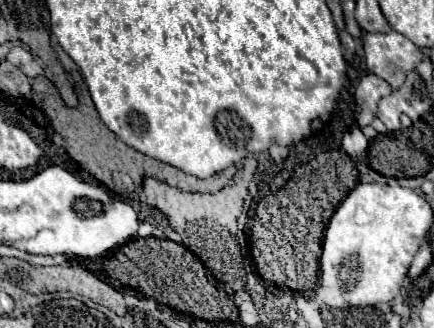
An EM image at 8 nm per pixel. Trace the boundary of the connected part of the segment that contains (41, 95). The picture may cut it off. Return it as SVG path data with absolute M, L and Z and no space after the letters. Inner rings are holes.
M43 75L33 79L33 93L35 93L33 97L35 97L37 105L47 105L45 113L47 113L53 129L63 137L69 157L75 159L81 165L81 169L91 173L97 181L101 181L113 193L117 193L117 195L121 195L125 199L137 201L139 195L141 195L141 179L145 177L145 171L143 171L145 155L141 155L137 149L125 145L115 133L111 133L105 127L105 123L101 123L101 117L97 115L97 111L93 111L91 97L85 99L77 109L69 109L61 101L59 91L55 89L55 85ZM83 123L89 123L89 125L83 125Z

